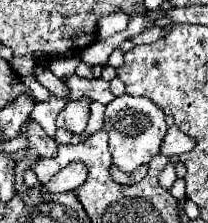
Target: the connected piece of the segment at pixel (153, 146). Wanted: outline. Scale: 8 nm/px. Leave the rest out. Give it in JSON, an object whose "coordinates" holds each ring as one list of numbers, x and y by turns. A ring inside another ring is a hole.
{"coordinates":[[117,96,105,108,105,126,109,134,109,150,113,156,113,164,123,172,133,172,141,164,147,164,155,154,159,154,161,142,167,134,165,114,159,106,155,106,147,98,139,96]]}

